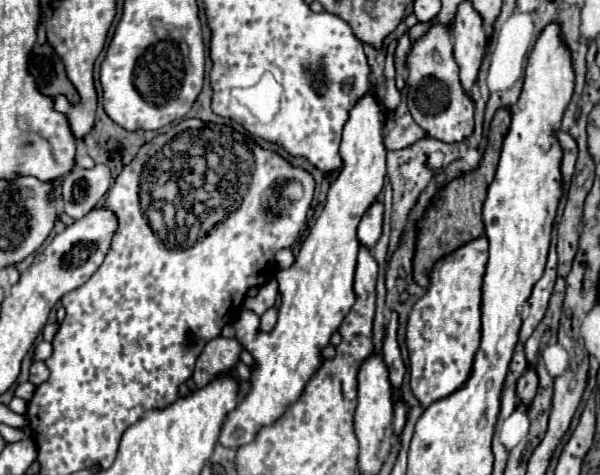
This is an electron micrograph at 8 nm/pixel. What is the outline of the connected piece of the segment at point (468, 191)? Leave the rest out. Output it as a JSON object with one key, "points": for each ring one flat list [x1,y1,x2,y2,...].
{"points":[[485,170,471,172,467,176,461,176,447,184,445,188,437,190,427,214,419,222,419,238,417,238,417,252,413,258,413,278,419,286,429,286,429,272,437,260,451,254,459,246,479,238,483,234,483,220,481,220,481,208,483,198,487,196,487,176]]}

